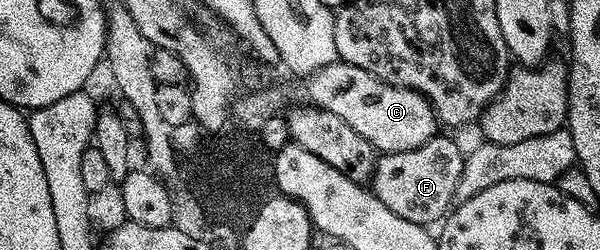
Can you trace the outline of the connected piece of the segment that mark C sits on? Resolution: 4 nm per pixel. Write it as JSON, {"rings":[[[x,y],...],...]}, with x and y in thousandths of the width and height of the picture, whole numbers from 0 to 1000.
{"rings":[[[558,244],[543,272],[528,280],[508,328],[515,404],[537,436],[557,448],[577,480],[597,544],[603,544],[628,604],[655,616],[688,600],[728,548],[730,476],[720,412],[675,344],[658,344],[630,320],[617,288],[587,264],[582,248]]]}

